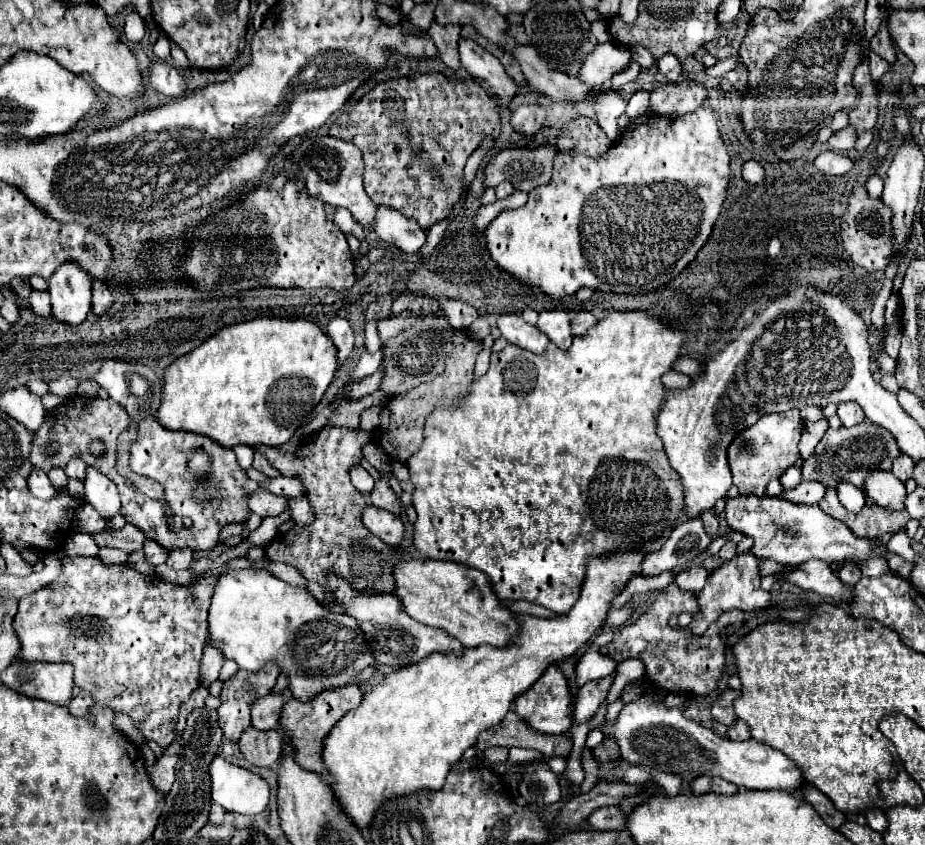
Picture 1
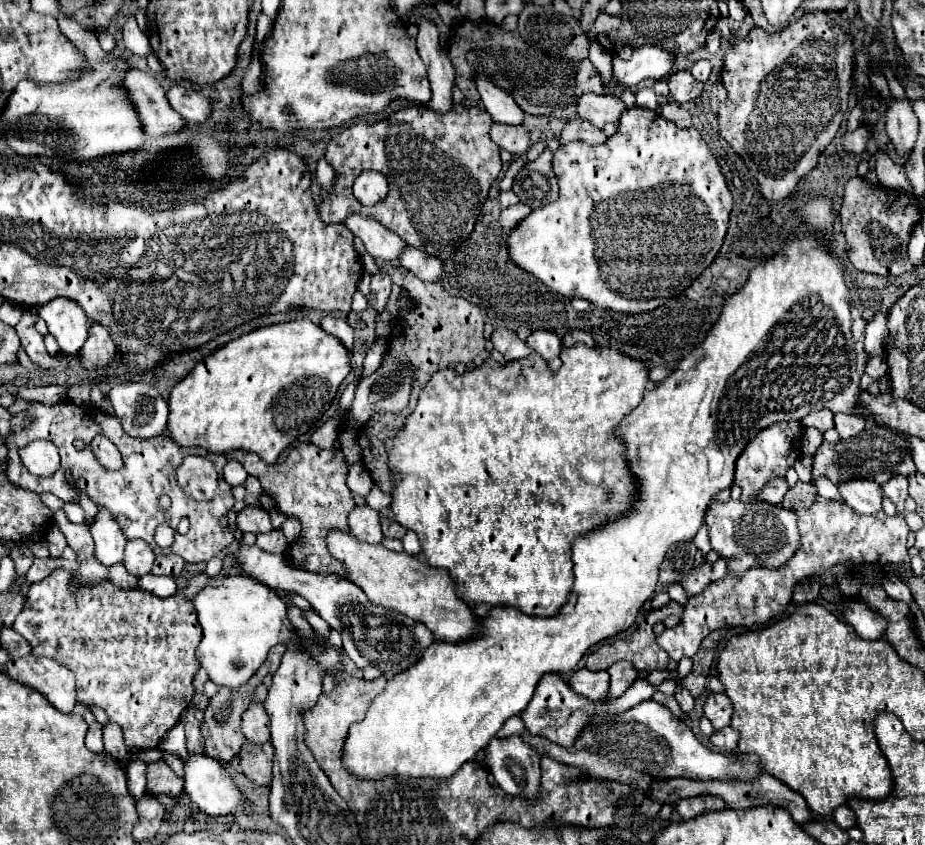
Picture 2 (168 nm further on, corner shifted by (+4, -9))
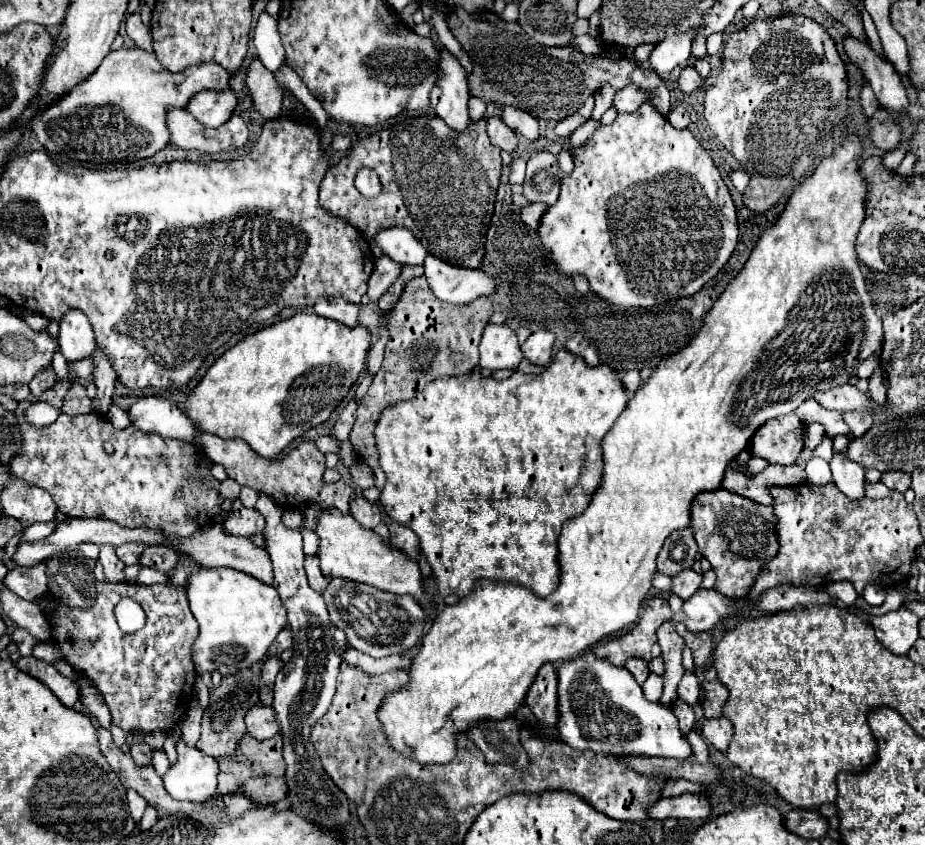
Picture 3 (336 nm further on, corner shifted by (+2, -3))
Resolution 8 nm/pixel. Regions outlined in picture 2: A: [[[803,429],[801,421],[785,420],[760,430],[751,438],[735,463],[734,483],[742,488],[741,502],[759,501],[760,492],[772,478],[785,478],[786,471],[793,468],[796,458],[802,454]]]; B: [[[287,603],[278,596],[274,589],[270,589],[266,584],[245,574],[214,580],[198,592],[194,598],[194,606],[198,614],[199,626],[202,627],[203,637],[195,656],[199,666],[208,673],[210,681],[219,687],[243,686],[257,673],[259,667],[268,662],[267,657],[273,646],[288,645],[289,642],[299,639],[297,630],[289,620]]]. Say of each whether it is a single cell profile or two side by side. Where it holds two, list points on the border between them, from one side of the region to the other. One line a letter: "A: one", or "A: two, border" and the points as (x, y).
A: one
B: one

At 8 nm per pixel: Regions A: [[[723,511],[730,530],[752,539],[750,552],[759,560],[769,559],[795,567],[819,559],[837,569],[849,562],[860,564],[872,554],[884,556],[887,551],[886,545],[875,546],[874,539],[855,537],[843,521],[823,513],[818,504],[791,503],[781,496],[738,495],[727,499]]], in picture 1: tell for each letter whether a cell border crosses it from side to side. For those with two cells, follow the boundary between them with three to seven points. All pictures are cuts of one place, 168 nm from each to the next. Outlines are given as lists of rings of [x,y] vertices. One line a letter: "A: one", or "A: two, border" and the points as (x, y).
A: one

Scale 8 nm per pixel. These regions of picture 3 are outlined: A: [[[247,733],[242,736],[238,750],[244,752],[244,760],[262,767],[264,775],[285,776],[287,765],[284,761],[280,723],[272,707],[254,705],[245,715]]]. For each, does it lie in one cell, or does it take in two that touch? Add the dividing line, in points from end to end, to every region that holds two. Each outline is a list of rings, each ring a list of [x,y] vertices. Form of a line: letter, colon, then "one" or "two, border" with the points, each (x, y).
A: two, border (246, 733), (260, 740), (266, 739), (278, 732), (280, 733)

